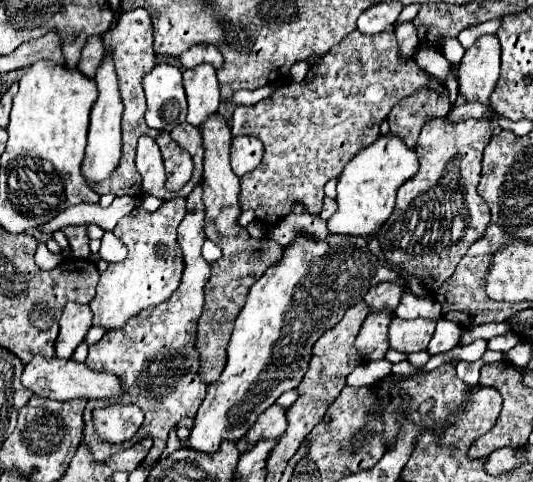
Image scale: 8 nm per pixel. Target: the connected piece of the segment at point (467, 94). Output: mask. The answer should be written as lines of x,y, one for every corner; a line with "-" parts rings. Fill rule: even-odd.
480,36
458,66
458,92
466,102
480,102
490,108
490,94
500,74
500,42
496,36

